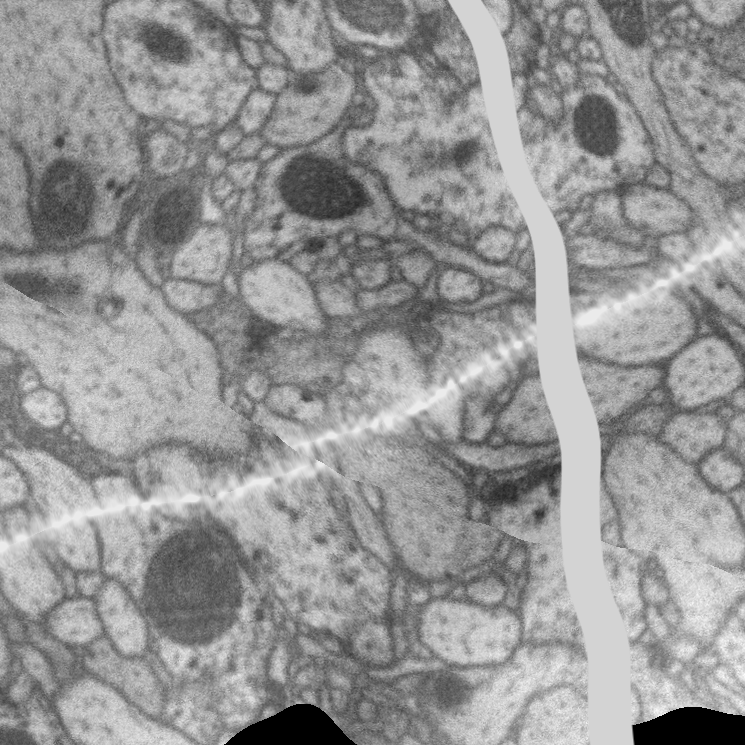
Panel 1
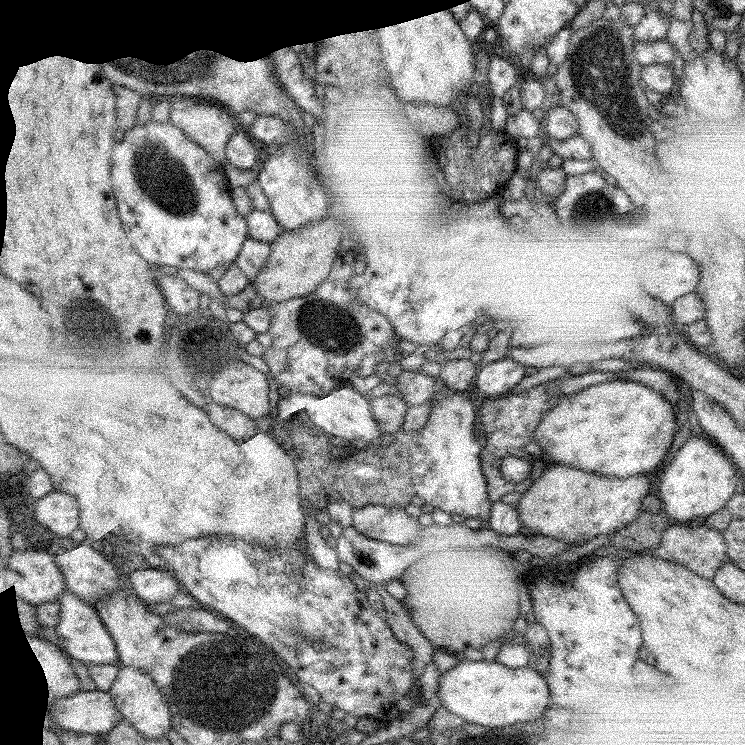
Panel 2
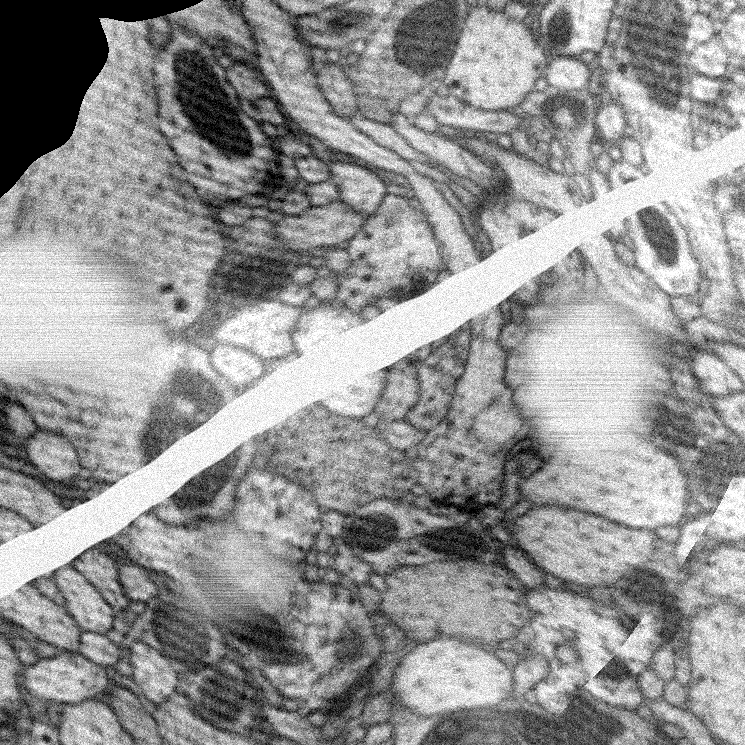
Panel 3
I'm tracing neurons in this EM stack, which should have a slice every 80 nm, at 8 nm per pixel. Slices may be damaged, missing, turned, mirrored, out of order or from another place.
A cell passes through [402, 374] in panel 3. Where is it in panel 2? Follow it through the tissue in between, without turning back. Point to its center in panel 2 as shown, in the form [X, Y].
[388, 410]

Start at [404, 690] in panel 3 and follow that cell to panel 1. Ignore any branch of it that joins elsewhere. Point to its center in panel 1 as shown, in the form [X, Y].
[458, 633]

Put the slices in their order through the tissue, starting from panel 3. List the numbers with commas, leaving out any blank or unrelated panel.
3, 2, 1

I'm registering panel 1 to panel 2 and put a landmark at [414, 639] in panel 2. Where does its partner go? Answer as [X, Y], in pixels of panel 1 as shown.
[382, 557]

